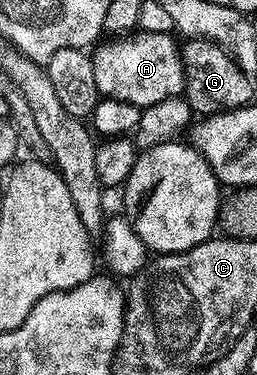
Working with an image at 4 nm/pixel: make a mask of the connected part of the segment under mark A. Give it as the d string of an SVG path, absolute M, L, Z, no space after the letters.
M137 31L132 35L111 39L107 45L98 44L92 50L91 58L95 87L98 88L100 96L110 101L126 101L142 107L163 103L163 99L182 96L187 89L185 65L181 62L178 42L173 42L173 39L167 33Z

